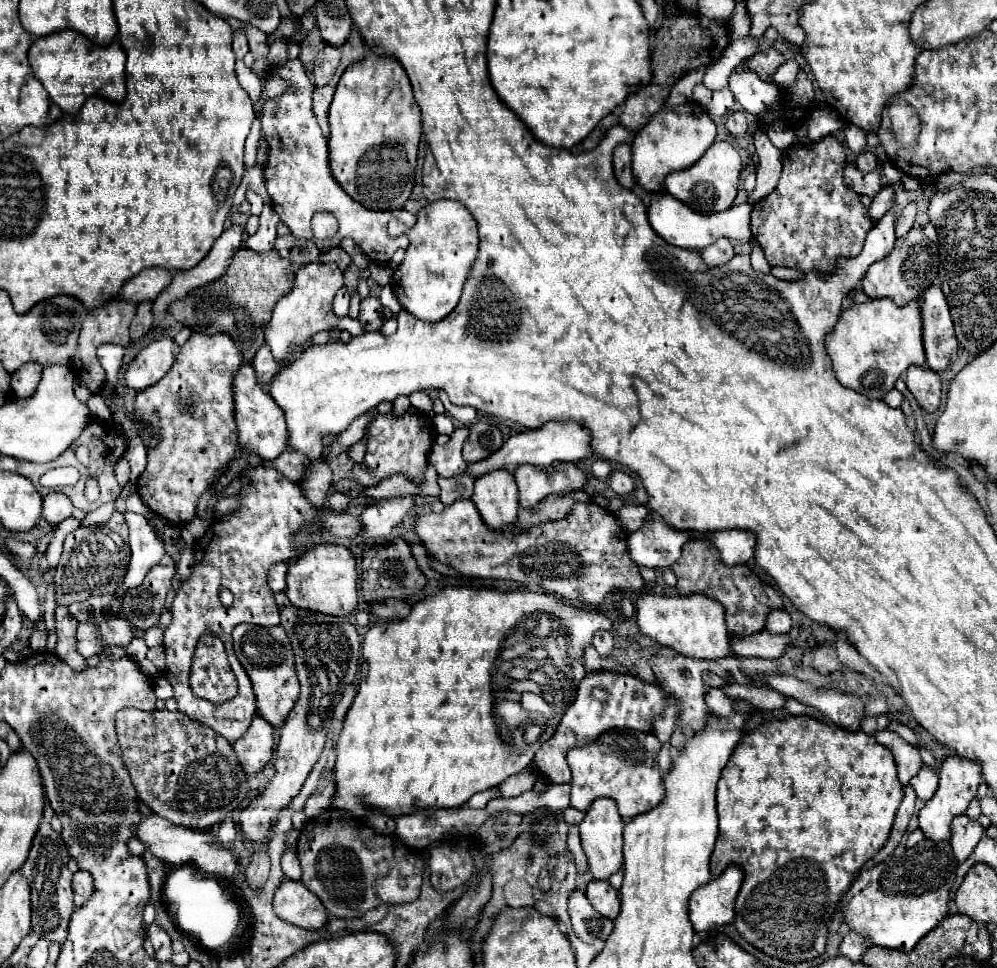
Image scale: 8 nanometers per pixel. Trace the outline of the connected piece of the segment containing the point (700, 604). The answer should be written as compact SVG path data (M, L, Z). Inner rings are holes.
M642 594L636 602L636 620L642 634L662 646L674 648L690 658L722 658L730 656L730 638L724 622L724 608L708 596L654 596Z

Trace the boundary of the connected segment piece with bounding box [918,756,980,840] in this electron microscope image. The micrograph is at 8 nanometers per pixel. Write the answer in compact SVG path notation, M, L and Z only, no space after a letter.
M948 756L940 766L940 784L932 800L928 800L918 812L920 830L930 840L950 840L950 822L954 816L964 814L970 800L976 796L976 788L980 784L980 764L974 760L966 760L960 756Z

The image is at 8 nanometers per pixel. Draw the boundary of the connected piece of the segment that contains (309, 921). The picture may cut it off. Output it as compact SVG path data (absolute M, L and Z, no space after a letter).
M286 878L276 888L272 906L278 918L306 930L324 928L328 922L326 908L320 904L320 900L308 888L304 888L302 882L296 880Z

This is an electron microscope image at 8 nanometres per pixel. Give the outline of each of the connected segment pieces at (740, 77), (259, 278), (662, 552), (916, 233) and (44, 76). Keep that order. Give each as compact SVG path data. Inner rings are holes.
M744 58L730 74L730 90L746 112L768 114L768 108L778 106L780 88L760 80L760 76L748 68L748 60L750 58Z
M240 248L232 258L224 276L212 284L192 290L188 296L174 300L168 312L184 326L194 328L204 334L228 332L242 352L244 360L252 360L256 350L264 344L264 324L270 320L272 310L280 298L284 298L294 284L294 272L290 260L282 258L276 250L272 252L252 252L250 248Z
M650 520L628 536L628 552L638 566L668 568L680 558L686 540L686 532L674 530L660 520Z
M912 228L906 236L898 238L892 252L874 262L864 280L862 280L862 290L870 298L892 298L898 306L908 304L910 300L918 298L922 290L926 290L930 284L938 282L938 244L930 242L922 230Z
M60 30L38 38L28 50L28 60L50 100L58 104L64 114L80 112L88 96L102 96L106 100L122 100L126 96L126 52L118 42L98 46L86 36L80 36L80 32Z

